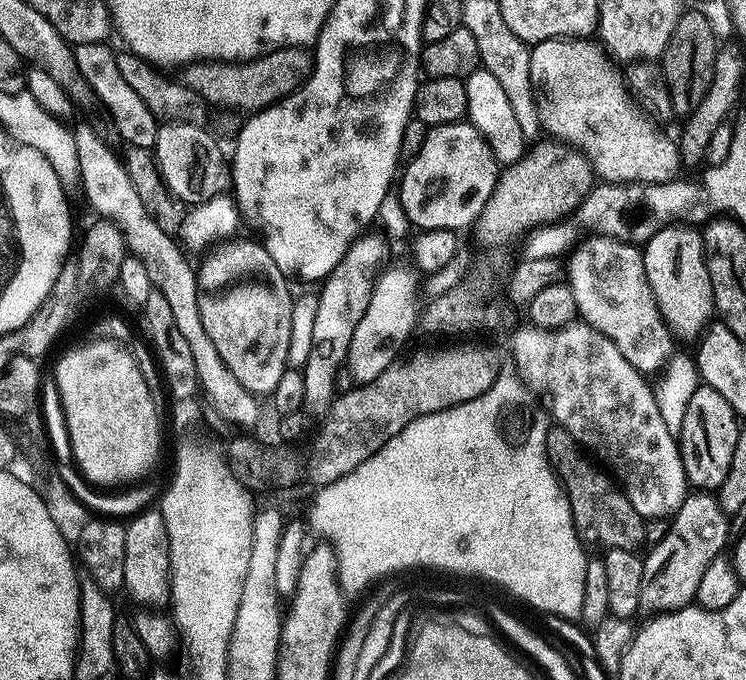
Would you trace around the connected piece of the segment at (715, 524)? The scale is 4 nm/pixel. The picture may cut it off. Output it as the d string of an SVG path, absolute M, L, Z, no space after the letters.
M689 494L684 497L682 506L676 511L675 516L671 517L668 525L668 533L666 538L662 538L662 542L651 545L650 551L644 556L644 569L642 570L642 598L640 599L640 612L646 614L663 614L665 612L676 612L680 608L687 608L696 599L696 591L698 590L698 582L702 578L702 573L706 570L706 566L710 566L710 562L714 562L714 558L718 558L724 551L724 543L728 540L728 520L730 524L730 516L720 509L720 504L715 500L712 494Z

